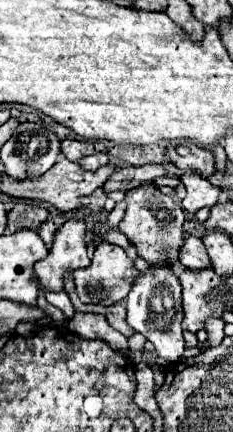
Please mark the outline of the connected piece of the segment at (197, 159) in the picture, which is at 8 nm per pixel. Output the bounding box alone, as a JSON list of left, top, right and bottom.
[164,145,216,177]

